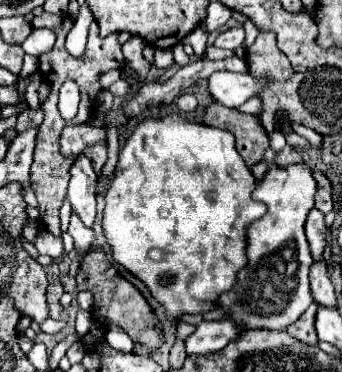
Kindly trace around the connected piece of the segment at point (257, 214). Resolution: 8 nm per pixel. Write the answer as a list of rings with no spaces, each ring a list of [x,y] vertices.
[[[167,114],[163,118],[147,118],[147,120],[139,122],[135,126],[133,134],[127,138],[123,148],[119,150],[119,162],[115,168],[115,176],[113,176],[113,180],[107,188],[107,194],[105,194],[103,232],[105,232],[107,244],[111,246],[113,260],[117,264],[121,264],[127,272],[131,272],[135,278],[139,278],[149,288],[153,298],[159,300],[167,308],[167,314],[171,318],[181,318],[183,314],[201,314],[201,312],[213,310],[217,296],[221,292],[225,292],[229,286],[233,286],[233,278],[237,276],[241,266],[245,266],[245,226],[251,224],[253,220],[259,220],[267,212],[263,202],[255,202],[251,198],[251,192],[255,190],[255,186],[257,186],[255,176],[251,174],[251,170],[243,162],[241,154],[237,152],[235,136],[229,134],[227,130],[199,124],[199,122],[181,118],[179,114]]]

